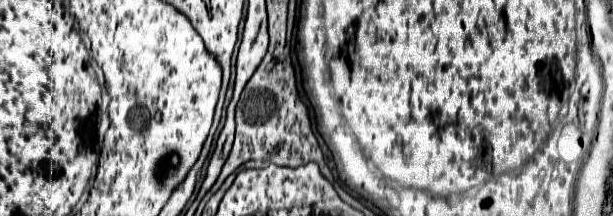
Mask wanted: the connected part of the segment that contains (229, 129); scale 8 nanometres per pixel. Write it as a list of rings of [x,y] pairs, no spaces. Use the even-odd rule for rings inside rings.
[[[229,116],[229,122],[221,130],[219,140],[217,140],[217,148],[215,148],[215,152],[211,156],[211,162],[209,162],[209,168],[207,168],[207,176],[205,176],[203,186],[201,186],[201,194],[207,192],[215,184],[215,180],[217,180],[217,176],[219,176],[219,172],[221,172],[221,168],[223,168],[229,152],[231,152],[233,136],[235,136],[235,122],[233,122],[233,116]]]

